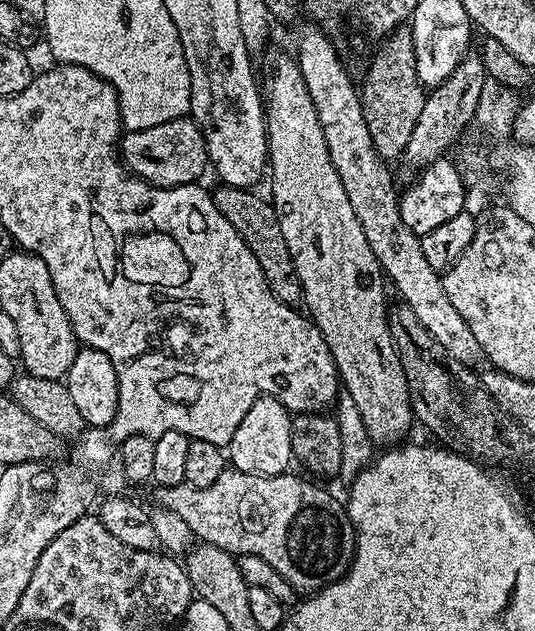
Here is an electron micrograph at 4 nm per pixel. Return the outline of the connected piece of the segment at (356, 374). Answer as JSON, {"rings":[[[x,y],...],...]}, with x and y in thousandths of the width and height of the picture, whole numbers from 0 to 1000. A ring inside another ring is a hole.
{"rings":[[[544,87],[520,90],[516,103],[508,108],[508,116],[501,120],[501,139],[497,133],[497,195],[501,198],[501,260],[505,261],[505,279],[508,273],[508,311],[505,309],[505,322],[514,326],[516,338],[523,342],[527,377],[535,377],[535,390],[542,390],[542,409],[557,428],[557,447],[568,461],[566,487],[576,487],[572,490],[574,499],[579,502],[583,512],[591,515],[591,521],[602,529],[606,548],[617,555],[617,561],[628,575],[628,588],[636,597],[637,610],[645,620],[650,620],[664,642],[669,643],[669,651],[677,656],[677,666],[684,672],[684,683],[695,696],[697,705],[746,705],[761,693],[755,689],[768,678],[774,678],[774,661],[766,624],[763,623],[759,593],[751,586],[751,574],[740,558],[740,544],[733,539],[729,517],[725,515],[729,482],[718,477],[721,439],[718,429],[710,426],[707,409],[699,409],[699,396],[692,396],[692,384],[684,384],[684,371],[677,365],[677,352],[669,352],[669,339],[662,339],[662,326],[654,326],[654,314],[647,314],[647,295],[639,295],[639,282],[632,282],[632,269],[624,269],[624,257],[617,257],[617,238],[609,231],[606,201],[594,193],[594,174],[587,174],[587,162],[579,155],[579,143],[572,143],[572,130],[564,130],[561,106],[553,103],[551,94]]]}

